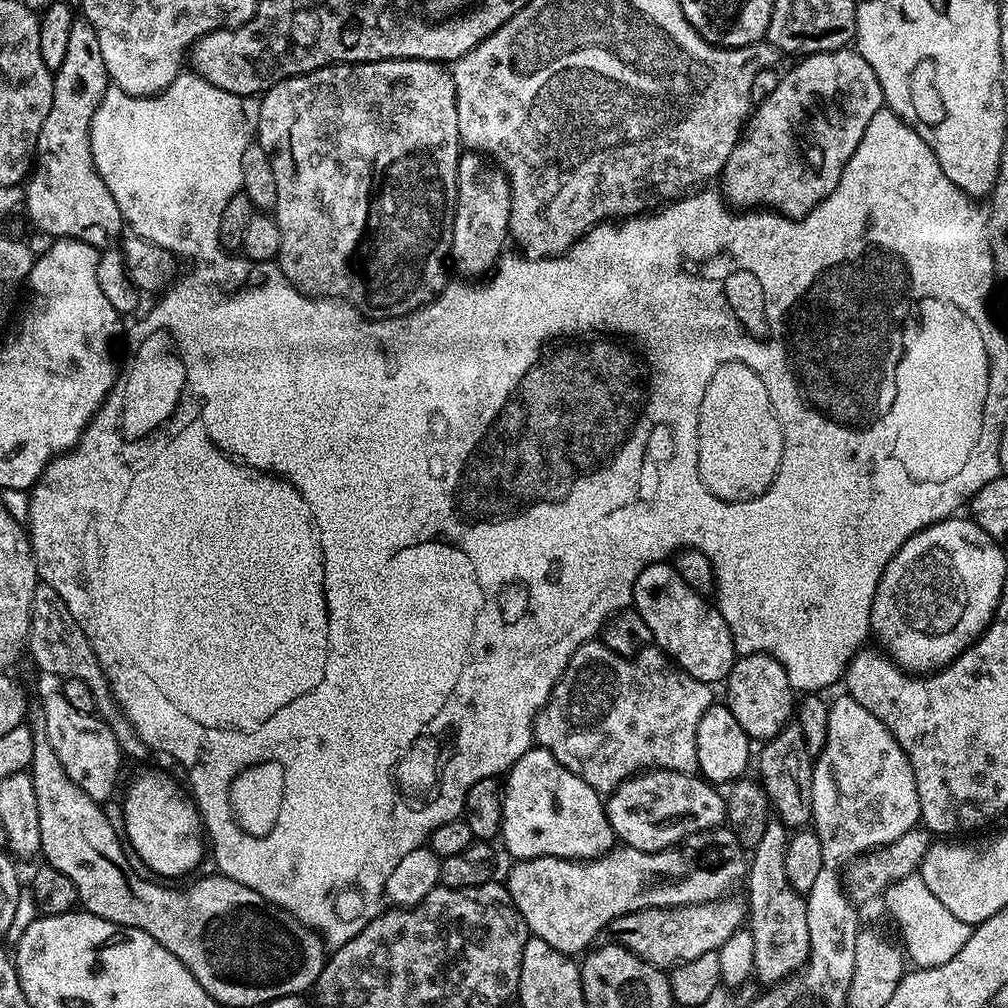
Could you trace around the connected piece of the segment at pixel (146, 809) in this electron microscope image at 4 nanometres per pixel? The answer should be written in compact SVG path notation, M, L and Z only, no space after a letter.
M140 772L122 795L127 844L134 846L138 858L142 858L157 877L184 876L206 856L206 833L200 809L181 784L168 772Z

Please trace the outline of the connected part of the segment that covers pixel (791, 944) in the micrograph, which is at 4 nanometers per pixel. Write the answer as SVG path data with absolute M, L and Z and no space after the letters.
M769 819L758 846L751 849L746 873L746 924L754 940L754 976L764 986L779 984L803 968L810 950L810 926L806 926L808 902L798 890L794 890L786 874L789 835L789 829L779 820Z

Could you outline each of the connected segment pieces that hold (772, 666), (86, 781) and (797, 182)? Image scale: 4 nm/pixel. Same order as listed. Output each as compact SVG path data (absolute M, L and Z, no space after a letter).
M765 652L740 656L730 670L726 687L728 687L727 706L734 714L734 718L738 718L738 726L742 726L742 730L746 730L746 734L753 741L767 742L777 736L793 719L794 689L786 678L784 667Z
M59 691L45 698L42 711L46 718L46 734L50 738L50 746L54 746L54 754L58 754L62 770L66 770L78 790L86 790L90 798L101 802L113 799L115 792L112 791L120 776L122 753L110 726L99 715L74 710L74 706L70 706L70 702L66 702Z
M840 48L837 52L815 52L799 62L801 64L781 75L770 98L755 105L740 134L740 141L726 162L722 192L731 205L767 206L781 216L793 218L814 210L836 189L846 162L850 162L854 150L858 150L858 142L862 142L862 134L866 134L870 118L885 107L878 78L870 62L866 62L859 52L848 48Z

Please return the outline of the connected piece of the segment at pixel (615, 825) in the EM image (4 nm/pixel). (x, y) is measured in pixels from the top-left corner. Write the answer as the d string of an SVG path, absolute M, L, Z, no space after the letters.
M653 768L637 772L607 793L604 806L610 826L621 845L660 852L673 847L702 830L721 827L725 823L724 797L717 785L699 774Z

